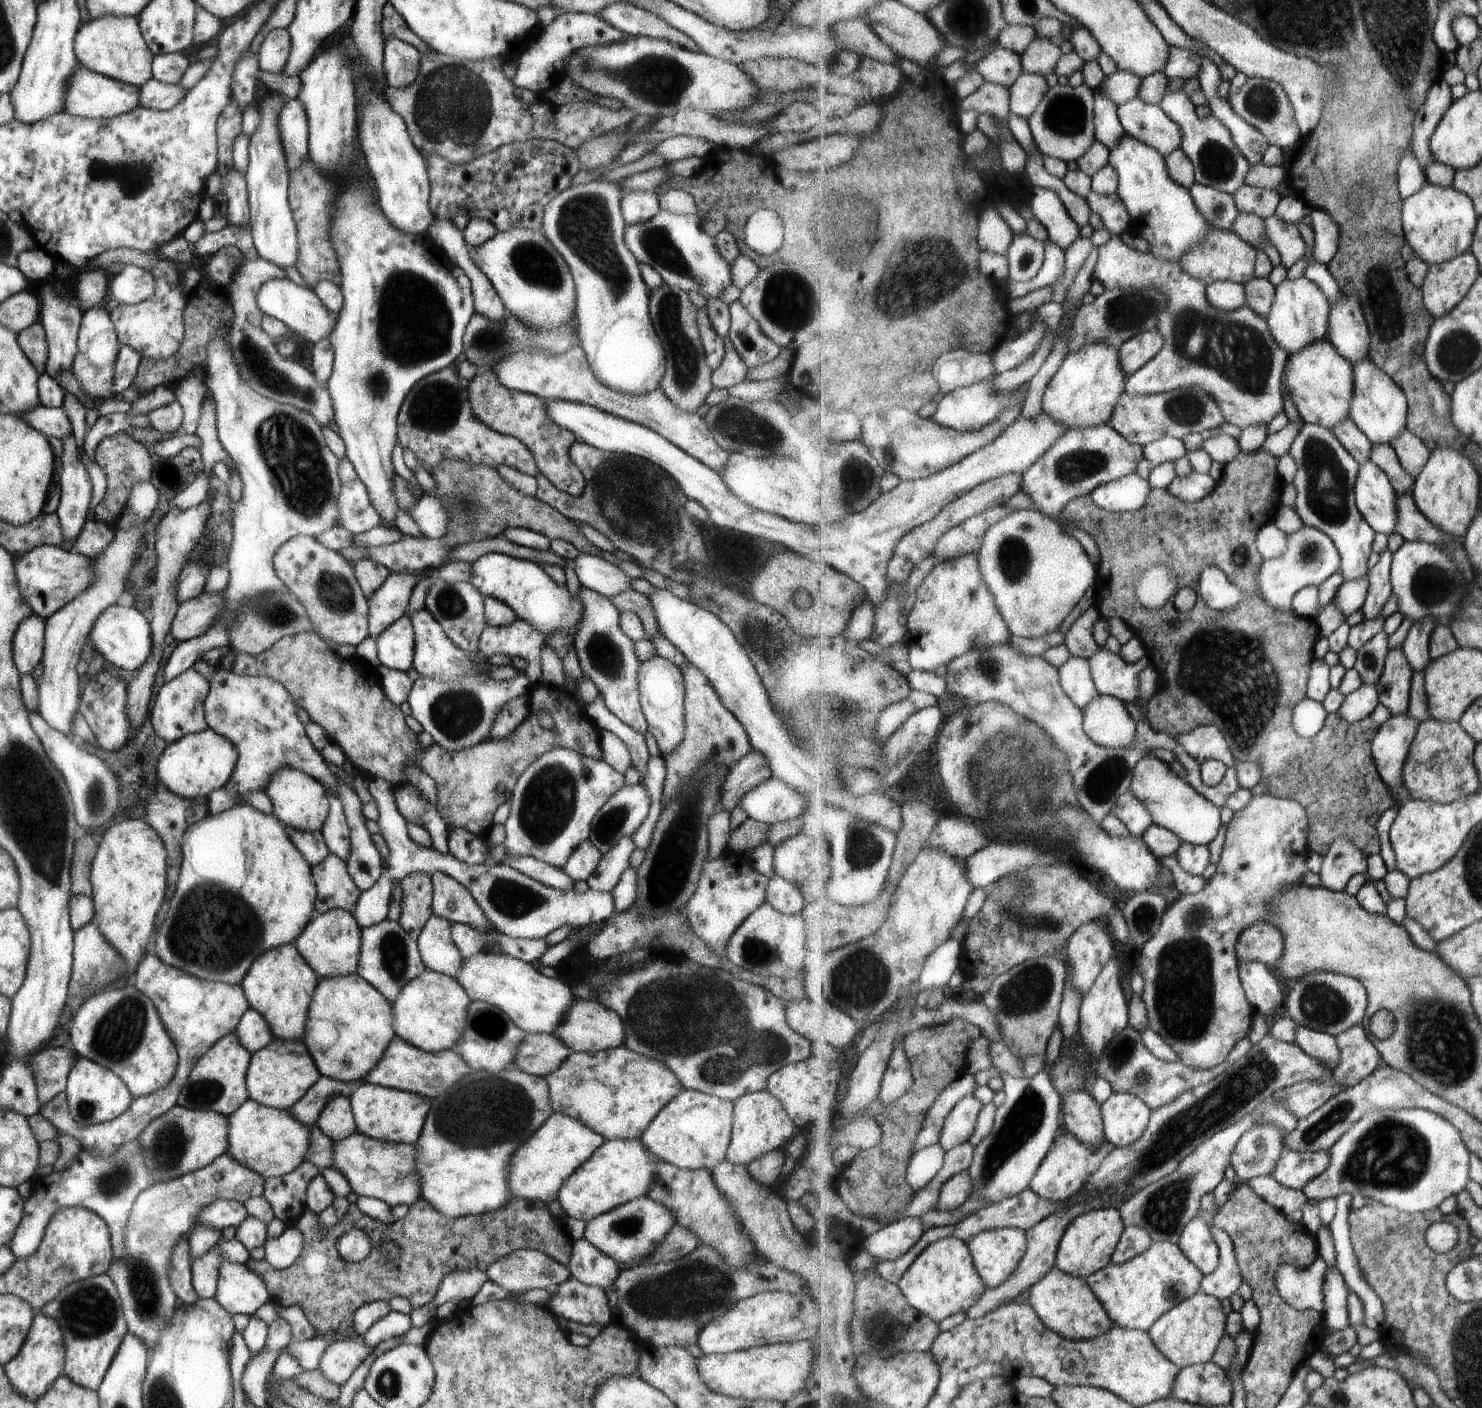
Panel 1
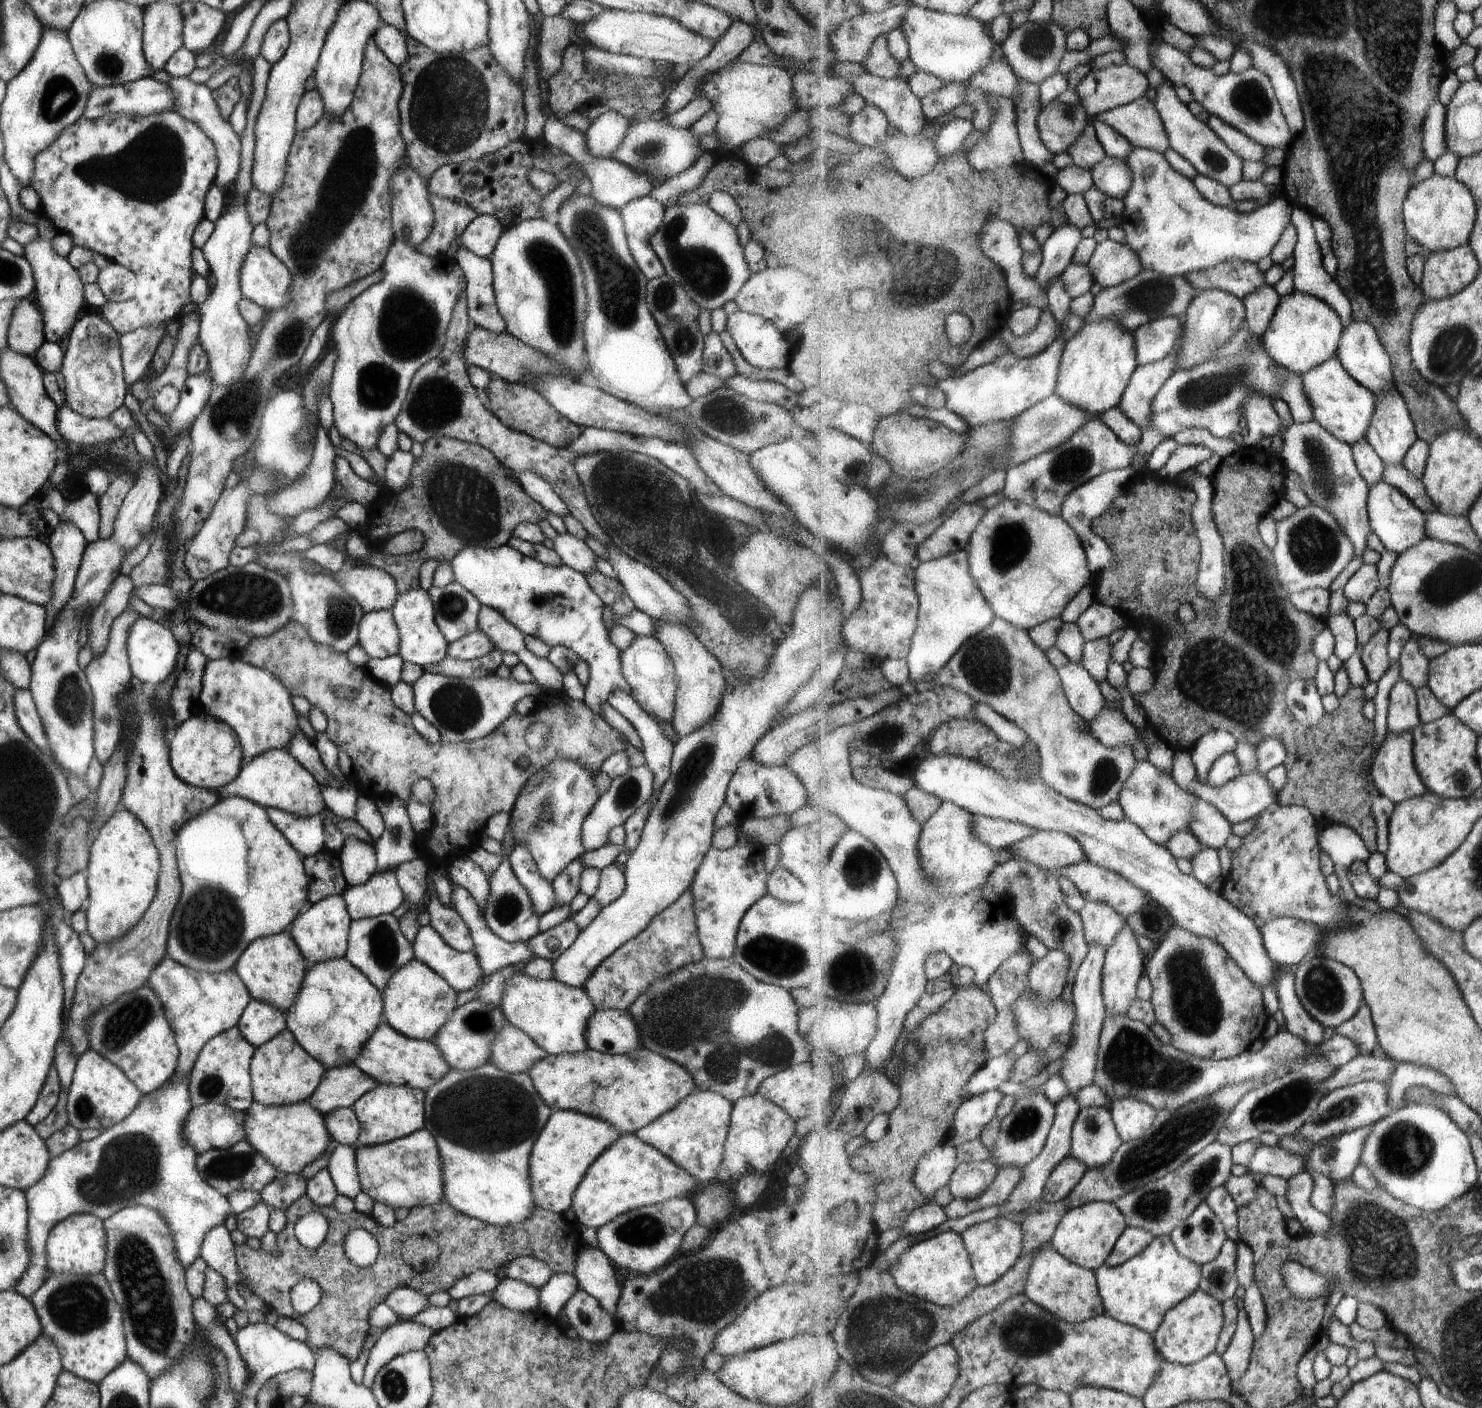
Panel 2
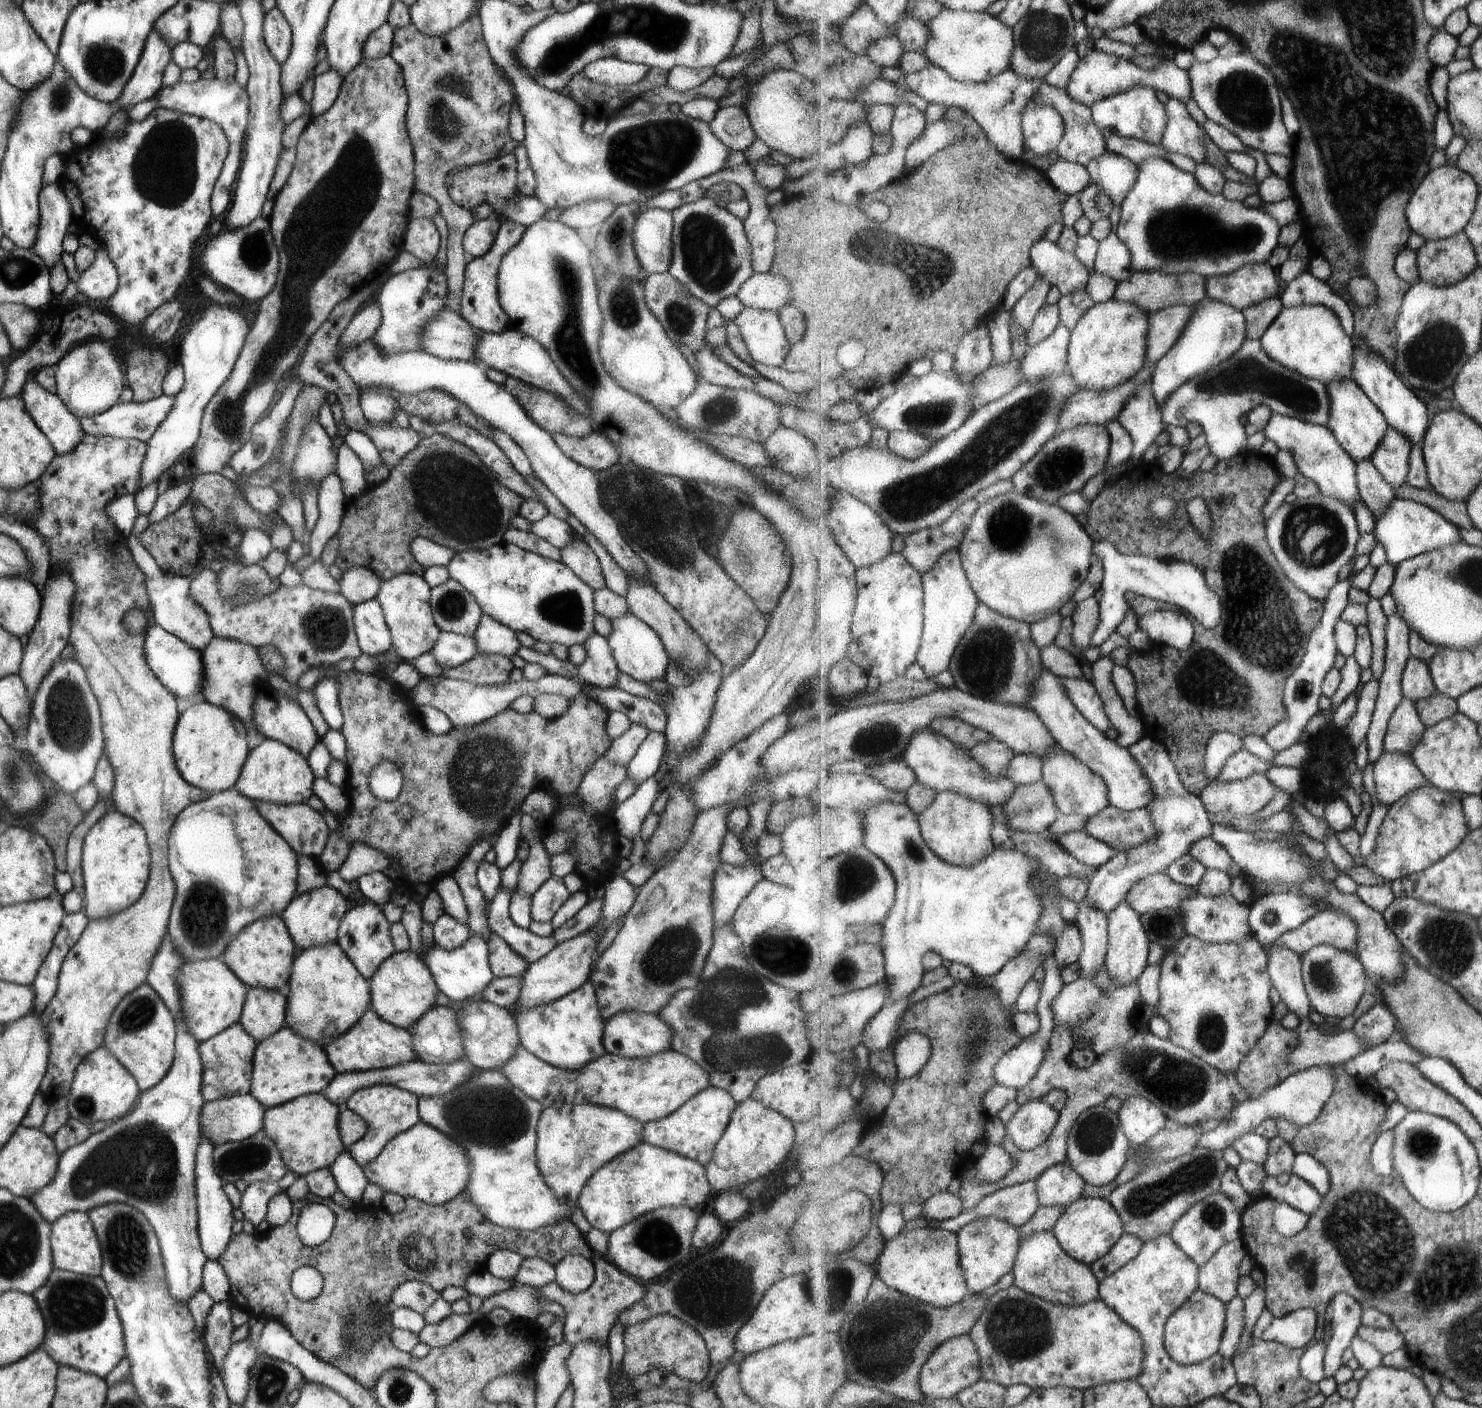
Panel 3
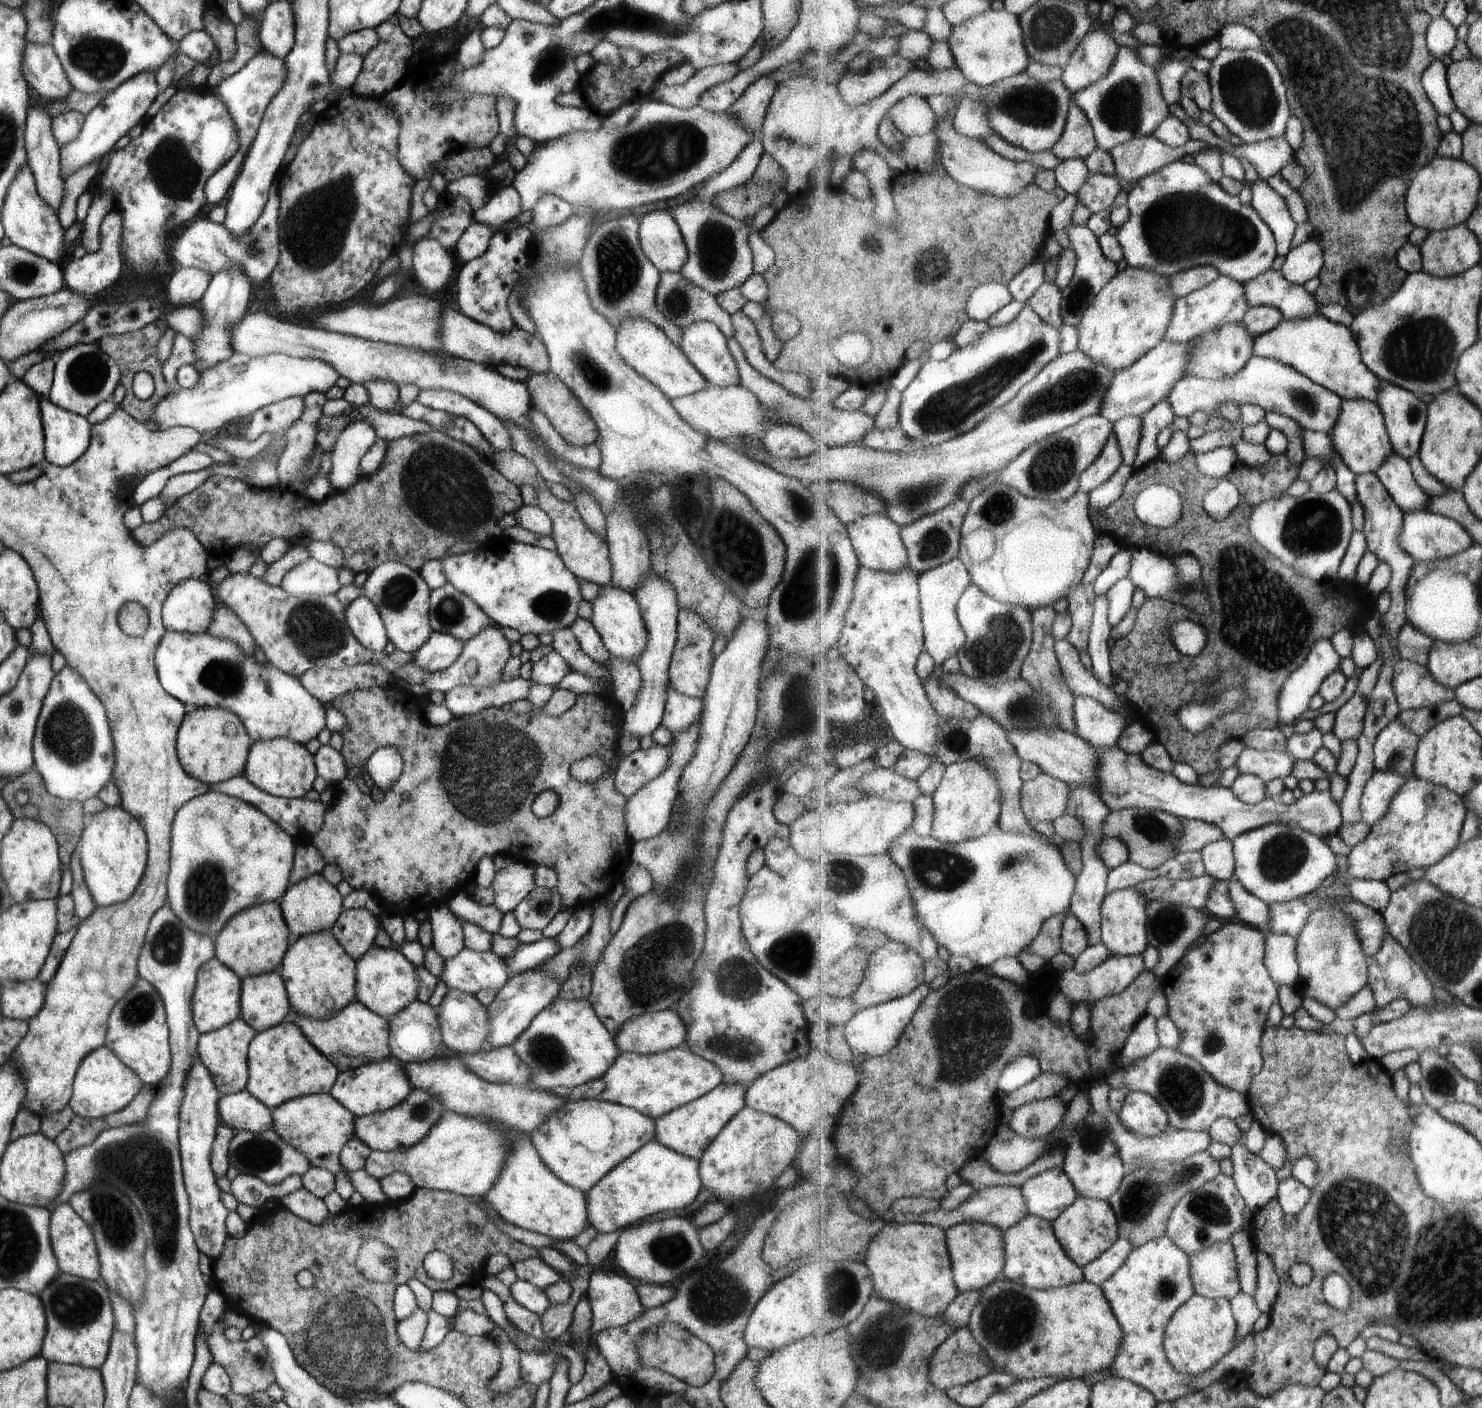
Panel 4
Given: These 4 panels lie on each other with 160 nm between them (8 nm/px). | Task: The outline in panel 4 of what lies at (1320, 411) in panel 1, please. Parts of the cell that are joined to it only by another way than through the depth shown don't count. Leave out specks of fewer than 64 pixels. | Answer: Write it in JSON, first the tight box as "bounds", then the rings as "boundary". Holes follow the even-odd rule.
{"bounds":[1332,399,1394,474],"boundary":[[[1345,399],[1342,402],[1342,414],[1332,432],[1332,439],[1337,452],[1355,474],[1376,474],[1382,464],[1393,455],[1394,446],[1382,408],[1367,399]]]}

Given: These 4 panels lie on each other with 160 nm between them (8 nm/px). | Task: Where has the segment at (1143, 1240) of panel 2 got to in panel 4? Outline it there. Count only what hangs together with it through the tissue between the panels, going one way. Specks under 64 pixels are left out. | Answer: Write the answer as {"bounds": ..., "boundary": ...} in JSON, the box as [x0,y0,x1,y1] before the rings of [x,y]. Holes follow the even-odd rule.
{"bounds":[1083,1237,1134,1286],"boundary":[[[1120,1237],[1105,1254],[1083,1268],[1086,1280],[1099,1286],[1106,1283],[1127,1262],[1134,1248],[1127,1239]]]}

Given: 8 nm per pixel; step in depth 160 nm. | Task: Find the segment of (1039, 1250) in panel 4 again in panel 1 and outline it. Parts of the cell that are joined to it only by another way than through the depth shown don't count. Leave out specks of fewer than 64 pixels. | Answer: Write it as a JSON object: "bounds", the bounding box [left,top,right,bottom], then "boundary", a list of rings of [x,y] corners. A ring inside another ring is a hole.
{"bounds":[1030,1268,1115,1341],"boundary":[[[1055,1268],[1030,1288],[1030,1304],[1045,1324],[1070,1341],[1086,1341],[1108,1333],[1115,1324],[1107,1314],[1102,1300],[1081,1277],[1074,1277]]]}

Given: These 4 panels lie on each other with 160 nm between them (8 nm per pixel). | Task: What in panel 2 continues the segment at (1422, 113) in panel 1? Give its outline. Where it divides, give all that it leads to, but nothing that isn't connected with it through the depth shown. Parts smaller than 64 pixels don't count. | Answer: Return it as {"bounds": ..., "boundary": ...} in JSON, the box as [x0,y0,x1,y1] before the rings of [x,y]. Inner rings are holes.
{"bounds":[1423,100,1447,162],"boundary":[[[1436,100],[1427,111],[1423,123],[1423,148],[1425,159],[1437,162],[1447,151],[1446,143],[1446,106]]]}

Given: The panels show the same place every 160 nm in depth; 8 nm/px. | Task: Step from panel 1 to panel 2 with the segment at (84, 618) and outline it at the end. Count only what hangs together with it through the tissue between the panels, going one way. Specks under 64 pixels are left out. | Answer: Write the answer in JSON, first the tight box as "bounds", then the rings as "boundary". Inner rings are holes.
{"bounds":[30,462,165,778],"boundary":[[[147,462],[145,468],[134,474],[134,483],[123,497],[112,526],[111,536],[86,543],[74,578],[69,600],[61,607],[52,627],[39,643],[30,664],[31,693],[37,714],[39,715],[49,752],[52,759],[67,774],[82,778],[89,761],[94,755],[92,725],[92,692],[84,670],[77,665],[79,630],[87,610],[98,607],[110,591],[115,577],[119,575],[119,566],[141,538],[152,536],[152,520],[160,499],[165,493],[161,483]]]}

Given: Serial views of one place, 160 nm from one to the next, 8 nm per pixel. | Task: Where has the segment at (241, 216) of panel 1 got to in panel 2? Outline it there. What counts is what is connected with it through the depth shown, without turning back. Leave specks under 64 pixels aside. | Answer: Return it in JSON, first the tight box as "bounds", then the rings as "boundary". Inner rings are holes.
{"bounds":[165,76,239,187],"boundary":[[[187,76],[170,77],[165,83],[173,94],[173,106],[184,119],[196,123],[198,127],[213,141],[218,167],[212,184],[218,187],[233,183],[239,172],[239,137],[232,132],[228,121],[223,120],[219,114],[217,105],[211,96],[211,91],[203,84],[191,82]]]}

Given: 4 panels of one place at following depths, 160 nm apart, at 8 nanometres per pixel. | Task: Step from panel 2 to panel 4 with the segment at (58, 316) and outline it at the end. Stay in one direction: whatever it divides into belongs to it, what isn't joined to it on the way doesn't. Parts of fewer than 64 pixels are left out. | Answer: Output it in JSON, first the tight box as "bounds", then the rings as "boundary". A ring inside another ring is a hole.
{"bounds":[23,103,64,211],"boundary":[[[40,103],[29,105],[23,123],[26,163],[31,169],[37,194],[45,204],[49,205],[52,211],[57,211],[57,208],[61,206],[61,198],[63,198],[64,180],[60,177],[59,148],[51,135],[50,124],[51,117]]]}

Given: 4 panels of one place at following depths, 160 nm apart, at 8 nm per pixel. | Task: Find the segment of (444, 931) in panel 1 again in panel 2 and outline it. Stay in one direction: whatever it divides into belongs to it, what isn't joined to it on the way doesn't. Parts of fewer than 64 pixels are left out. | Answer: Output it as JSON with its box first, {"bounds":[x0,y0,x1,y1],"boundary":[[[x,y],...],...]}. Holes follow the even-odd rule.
{"bounds":[412,925,482,992],"boundary":[[[431,925],[417,929],[412,949],[415,959],[436,972],[457,992],[471,988],[482,977],[472,950],[462,953],[452,949]]]}

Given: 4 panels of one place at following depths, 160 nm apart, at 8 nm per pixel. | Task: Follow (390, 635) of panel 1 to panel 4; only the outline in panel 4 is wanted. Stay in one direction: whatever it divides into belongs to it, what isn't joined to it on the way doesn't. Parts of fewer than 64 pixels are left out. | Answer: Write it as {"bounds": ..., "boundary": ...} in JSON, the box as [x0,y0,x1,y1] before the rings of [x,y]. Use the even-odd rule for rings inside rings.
{"bounds":[344,595,387,651],"boundary":[[[365,595],[354,598],[345,608],[344,615],[352,635],[368,651],[382,651],[387,644],[384,624],[376,605]]]}

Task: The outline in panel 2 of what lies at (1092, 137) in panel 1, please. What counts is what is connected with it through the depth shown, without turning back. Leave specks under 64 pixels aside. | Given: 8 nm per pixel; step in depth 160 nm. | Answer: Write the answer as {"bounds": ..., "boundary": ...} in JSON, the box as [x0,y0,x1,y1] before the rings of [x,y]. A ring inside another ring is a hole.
{"bounds":[1038,90,1092,155],"boundary":[[[1066,90],[1042,108],[1038,118],[1040,137],[1055,155],[1069,152],[1092,118],[1076,90]]]}

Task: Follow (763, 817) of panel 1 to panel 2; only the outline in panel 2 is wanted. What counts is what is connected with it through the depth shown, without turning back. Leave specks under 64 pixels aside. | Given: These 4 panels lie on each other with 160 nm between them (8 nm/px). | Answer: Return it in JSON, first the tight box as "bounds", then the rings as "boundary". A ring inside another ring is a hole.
{"bounds":[724,757,807,820],"boundary":[[[743,757],[736,766],[733,776],[729,779],[724,792],[724,803],[733,809],[737,816],[742,820],[744,817],[774,817],[775,815],[789,815],[791,812],[798,813],[807,806],[806,792],[804,786],[801,784],[798,776],[793,774],[787,767],[781,766],[767,766],[755,762],[751,757]]]}

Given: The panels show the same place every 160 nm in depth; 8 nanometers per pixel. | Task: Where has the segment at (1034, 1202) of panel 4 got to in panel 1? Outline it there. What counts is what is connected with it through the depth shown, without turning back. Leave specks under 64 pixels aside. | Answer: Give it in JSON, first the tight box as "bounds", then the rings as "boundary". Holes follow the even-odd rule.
{"bounds":[1030,1130,1116,1203],"boundary":[[[1067,1130],[1055,1139],[1053,1147],[1039,1167],[1038,1174],[1031,1181],[1030,1189],[1054,1203],[1065,1203],[1081,1192],[1115,1149],[1116,1146],[1111,1143],[1103,1143],[1102,1147],[1097,1148],[1090,1147]]]}

